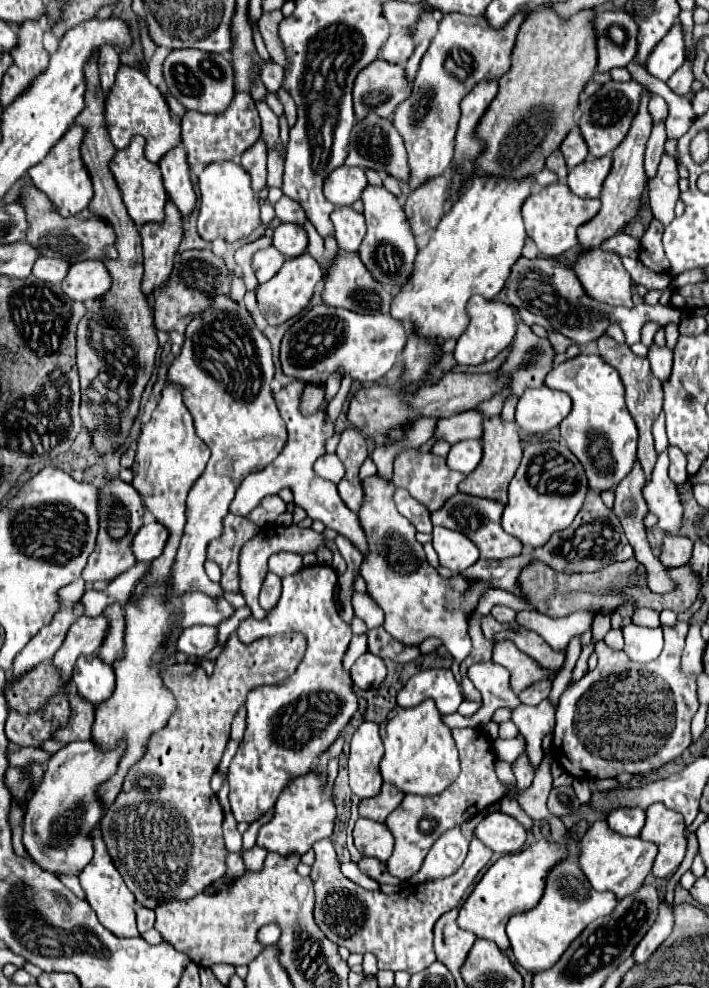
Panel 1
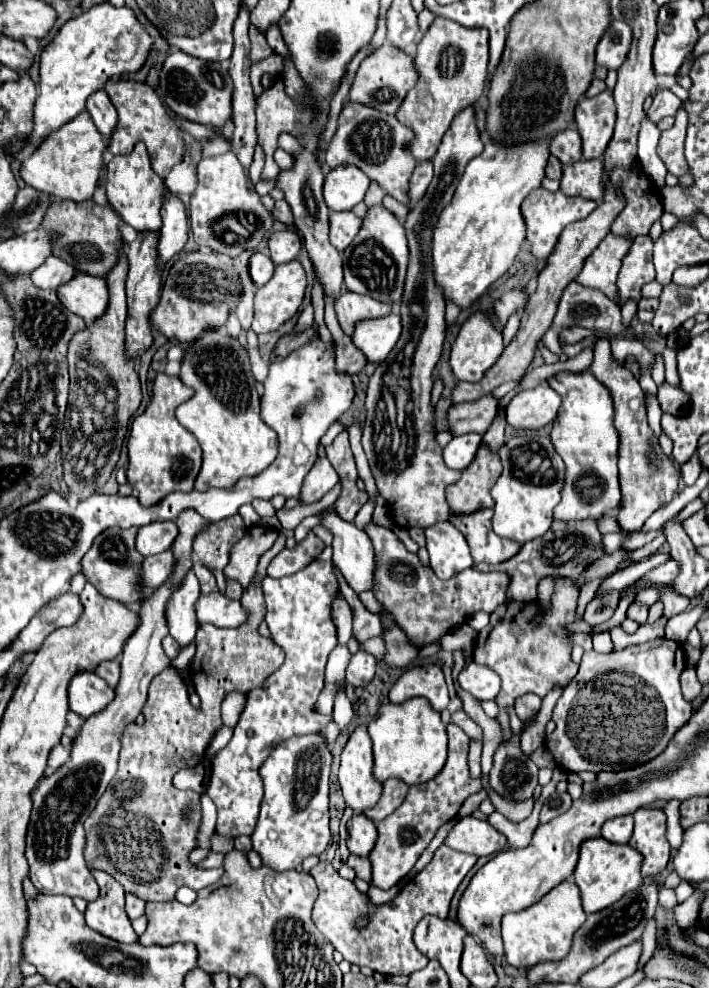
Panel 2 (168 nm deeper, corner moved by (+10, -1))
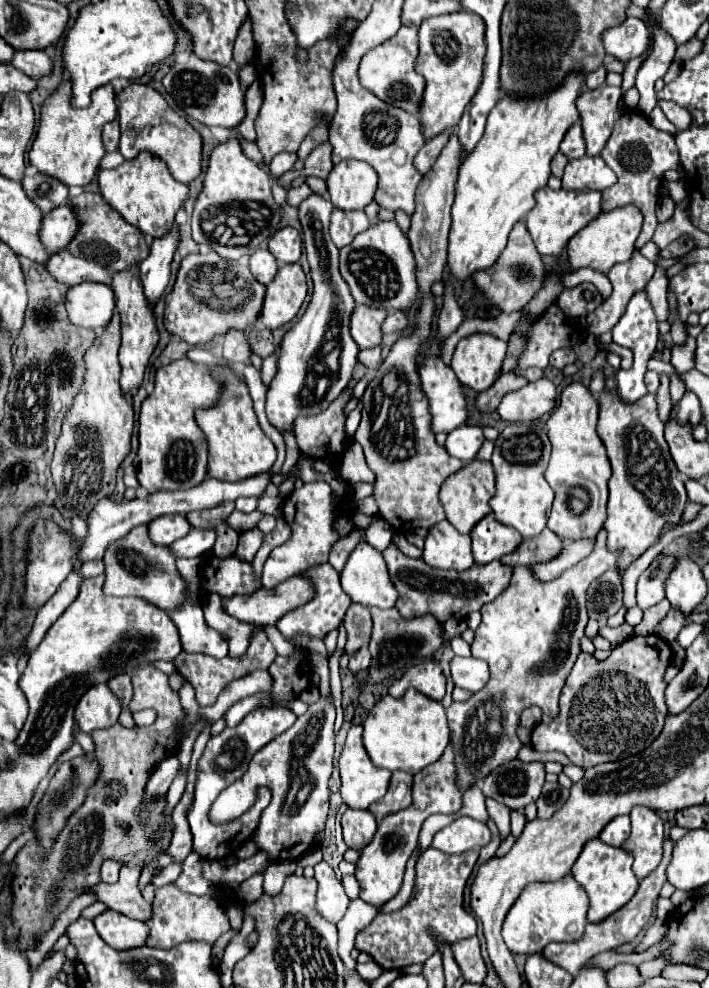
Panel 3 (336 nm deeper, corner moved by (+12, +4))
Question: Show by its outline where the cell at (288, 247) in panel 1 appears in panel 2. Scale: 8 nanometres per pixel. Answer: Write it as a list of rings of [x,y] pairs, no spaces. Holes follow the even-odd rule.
[[[290,229],[274,231],[268,241],[268,247],[270,247],[270,257],[276,265],[290,263],[296,259],[296,255],[300,251],[300,237]]]

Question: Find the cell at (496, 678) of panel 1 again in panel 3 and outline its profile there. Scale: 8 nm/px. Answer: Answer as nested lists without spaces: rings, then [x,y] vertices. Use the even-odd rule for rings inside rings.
[[[456,656],[452,662],[450,662],[450,670],[452,670],[452,680],[458,688],[464,688],[464,690],[472,690],[472,692],[478,692],[482,690],[488,680],[490,680],[490,670],[488,670],[488,664],[484,660],[478,660],[478,658],[460,658]]]

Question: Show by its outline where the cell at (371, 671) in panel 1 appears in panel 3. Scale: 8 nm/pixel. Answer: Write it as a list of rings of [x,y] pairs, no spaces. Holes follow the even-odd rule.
[[[362,646],[356,654],[350,656],[350,664],[348,664],[348,668],[350,668],[354,674],[356,674],[356,672],[362,672],[362,670],[368,670],[370,660],[372,660],[372,656],[370,656],[368,646]]]

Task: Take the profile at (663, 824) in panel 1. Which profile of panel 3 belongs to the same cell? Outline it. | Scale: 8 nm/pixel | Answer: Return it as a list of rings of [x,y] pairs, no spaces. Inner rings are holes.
[[[638,806],[630,812],[632,834],[622,844],[634,856],[634,874],[642,880],[646,878],[662,860],[664,842],[664,822],[652,808]]]

